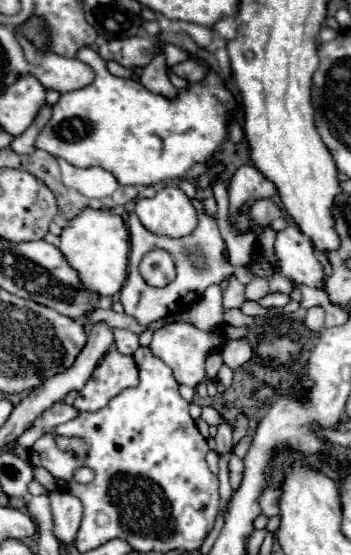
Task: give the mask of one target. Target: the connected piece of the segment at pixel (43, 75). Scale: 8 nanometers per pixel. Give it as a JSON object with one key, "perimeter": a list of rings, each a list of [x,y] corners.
{"perimeter":[[[45,54],[39,66],[33,66],[31,72],[45,88],[53,88],[59,92],[71,92],[91,84],[95,72],[81,62],[79,58],[65,58],[59,54]]]}

